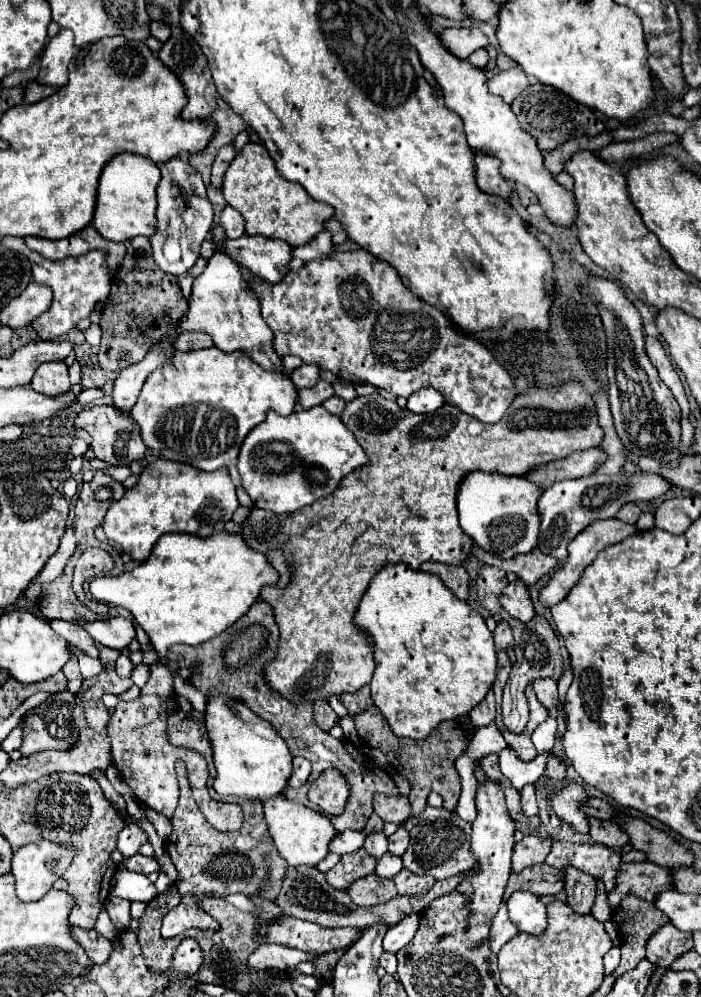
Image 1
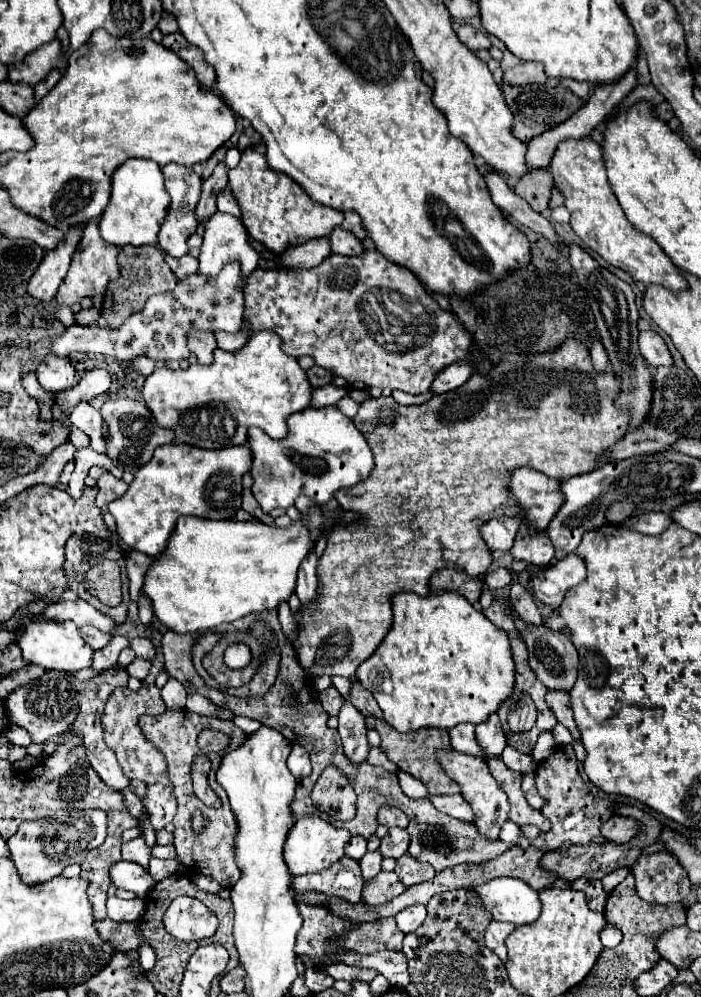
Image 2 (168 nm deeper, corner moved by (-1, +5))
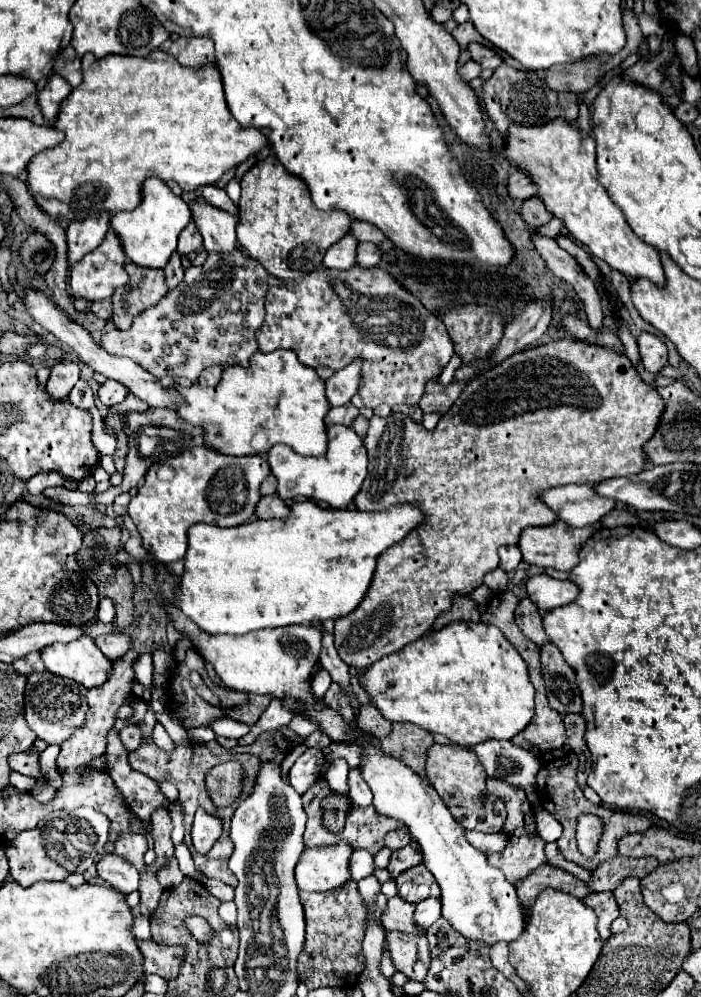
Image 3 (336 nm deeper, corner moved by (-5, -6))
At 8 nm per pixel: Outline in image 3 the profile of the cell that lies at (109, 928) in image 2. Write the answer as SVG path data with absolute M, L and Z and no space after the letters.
M138 941L138 947L144 955L144 971L146 973L156 973L166 981L178 977L178 969L184 961L186 949L158 945L154 941Z

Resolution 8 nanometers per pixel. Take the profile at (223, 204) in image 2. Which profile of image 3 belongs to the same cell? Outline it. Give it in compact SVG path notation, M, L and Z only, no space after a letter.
M206 185L206 187L202 187L202 197L204 197L208 203L218 205L218 207L224 209L224 211L228 211L228 213L232 213L232 215L238 215L236 205L230 201L230 197L226 195L224 189L218 189L218 187L214 187L214 185Z

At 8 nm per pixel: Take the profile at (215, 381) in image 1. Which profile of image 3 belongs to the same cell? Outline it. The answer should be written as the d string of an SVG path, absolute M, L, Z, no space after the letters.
M278 349L272 353L256 353L250 359L248 367L228 367L222 371L222 379L216 387L198 387L196 383L190 387L176 385L180 395L184 397L186 405L178 407L176 411L180 417L192 425L204 427L206 447L216 449L228 455L259 455L265 453L278 443L292 447L300 455L322 455L328 449L326 425L324 417L330 411L330 403L326 399L324 381L318 377L316 369L306 367L298 361L296 353L290 349Z

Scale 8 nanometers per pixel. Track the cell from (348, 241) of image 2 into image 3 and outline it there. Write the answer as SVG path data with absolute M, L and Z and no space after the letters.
M360 243L358 245L358 255L356 255L356 263L362 267L374 267L378 265L382 257L382 251L378 249L378 245L374 243Z

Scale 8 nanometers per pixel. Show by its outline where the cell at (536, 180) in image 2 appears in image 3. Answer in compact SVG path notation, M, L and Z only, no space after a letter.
M532 197L532 199L522 203L520 217L532 227L542 227L552 219L552 213L544 207L544 203L538 197Z

